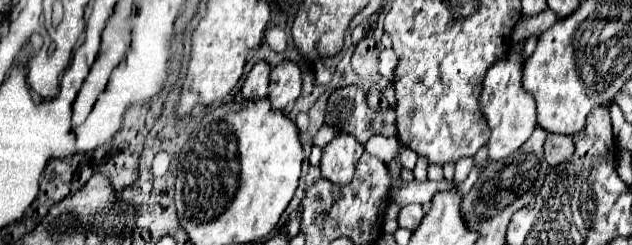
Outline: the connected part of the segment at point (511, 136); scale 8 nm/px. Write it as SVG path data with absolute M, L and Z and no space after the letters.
M511 50L505 60L499 60L493 64L493 68L489 68L489 72L483 80L479 106L491 128L491 138L487 142L487 148L489 148L489 160L493 160L493 162L519 150L527 142L531 132L537 128L535 100L521 86L521 74L523 74L521 52Z

